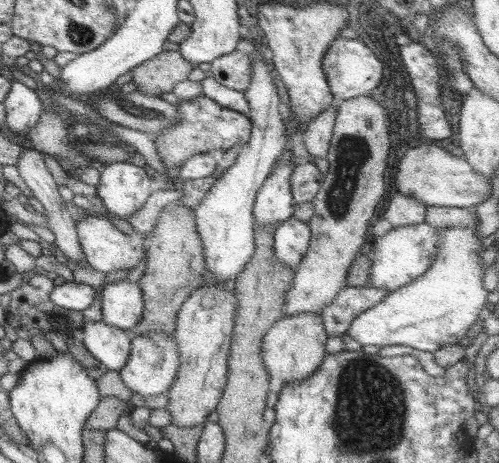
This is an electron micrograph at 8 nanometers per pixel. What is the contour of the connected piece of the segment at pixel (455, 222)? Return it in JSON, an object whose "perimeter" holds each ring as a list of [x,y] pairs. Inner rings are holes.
{"perimeter":[[[434,206],[426,208],[424,223],[438,230],[477,226],[479,220],[475,212],[468,209]]]}

